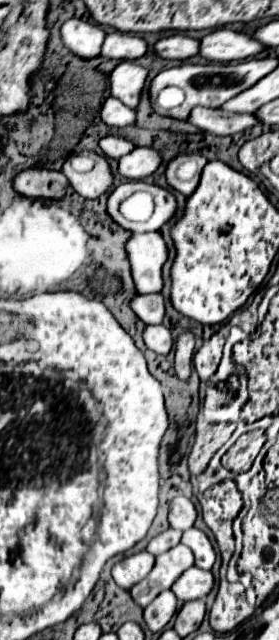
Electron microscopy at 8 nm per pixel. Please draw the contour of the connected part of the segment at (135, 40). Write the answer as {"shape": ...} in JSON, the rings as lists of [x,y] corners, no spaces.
{"shape":[[[110,31],[102,45],[102,57],[108,59],[138,59],[146,53],[146,41],[136,33]]]}

